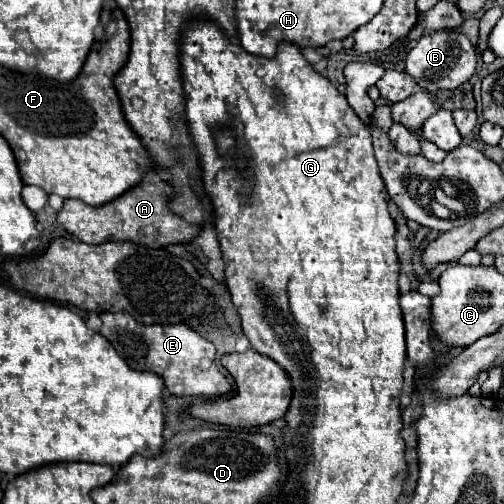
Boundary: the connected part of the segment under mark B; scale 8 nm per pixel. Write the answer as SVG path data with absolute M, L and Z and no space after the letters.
M458 30L454 32L432 32L422 36L416 46L406 56L406 74L414 78L416 86L420 90L436 94L438 90L456 90L464 82L470 80L470 76L476 70L476 50L472 42Z

